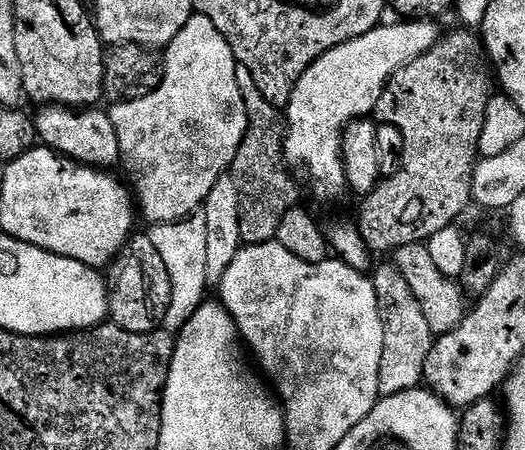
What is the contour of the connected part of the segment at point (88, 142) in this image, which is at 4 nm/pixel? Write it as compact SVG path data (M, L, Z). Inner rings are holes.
M42 106L34 116L34 125L38 131L39 141L45 147L54 149L60 156L87 164L89 168L114 170L119 167L120 138L116 138L116 126L112 126L109 111L79 110L61 106Z

